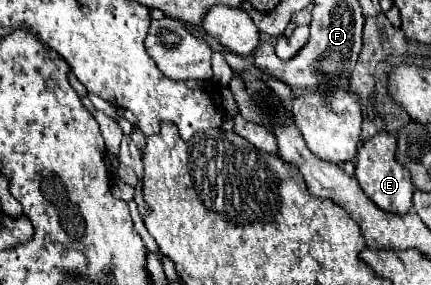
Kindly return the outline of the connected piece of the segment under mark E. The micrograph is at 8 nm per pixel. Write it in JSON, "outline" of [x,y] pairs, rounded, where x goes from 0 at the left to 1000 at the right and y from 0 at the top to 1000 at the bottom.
{"outline":[[[882,463],[854,498],[845,498],[831,519],[826,540],[826,632],[845,681],[886,737],[914,744],[914,751],[947,751],[956,730],[956,681],[961,681],[961,646],[951,632],[951,611],[937,582],[928,582],[914,554],[919,540],[919,477]]]}

